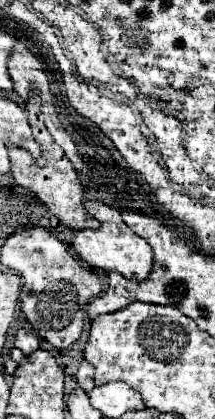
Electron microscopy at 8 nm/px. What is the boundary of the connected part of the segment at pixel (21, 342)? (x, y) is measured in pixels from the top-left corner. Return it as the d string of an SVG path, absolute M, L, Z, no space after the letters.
M20 329L20 331L16 333L16 347L18 347L24 355L30 355L30 353L34 353L34 351L40 347L40 341L38 341L38 337L36 337L34 333L30 333L30 331L26 331L26 329Z

